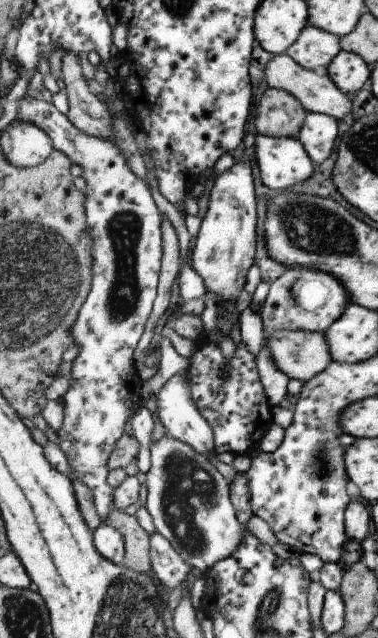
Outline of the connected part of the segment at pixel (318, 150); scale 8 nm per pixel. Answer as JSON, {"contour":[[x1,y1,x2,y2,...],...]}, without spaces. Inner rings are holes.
{"contour":[[309,113,299,138,314,162,322,164,338,148,339,134,337,118,324,113]]}

